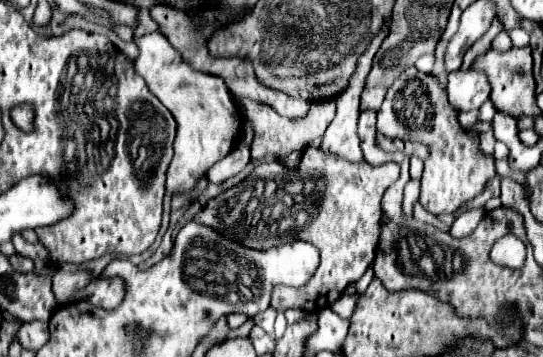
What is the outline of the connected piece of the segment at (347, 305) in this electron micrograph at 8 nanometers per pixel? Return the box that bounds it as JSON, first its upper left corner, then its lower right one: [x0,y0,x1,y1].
[332,293,360,319]

